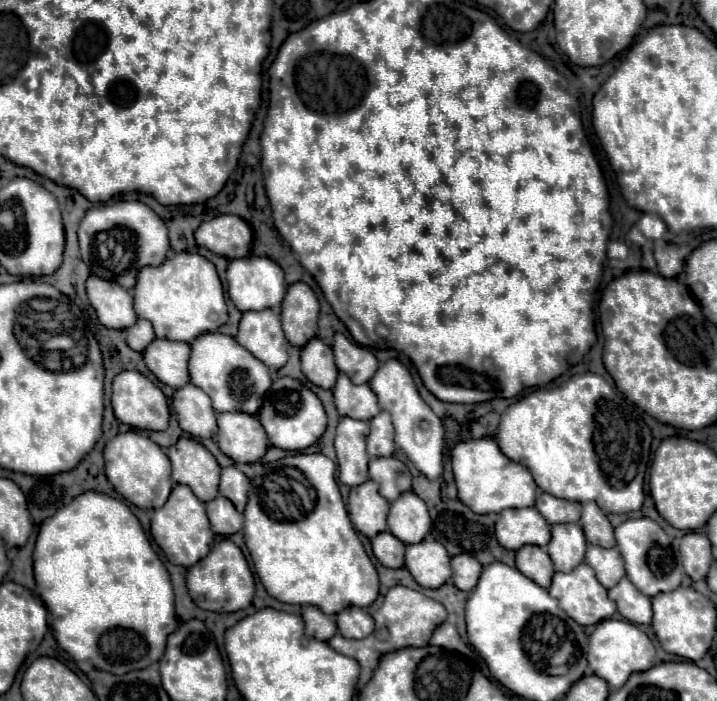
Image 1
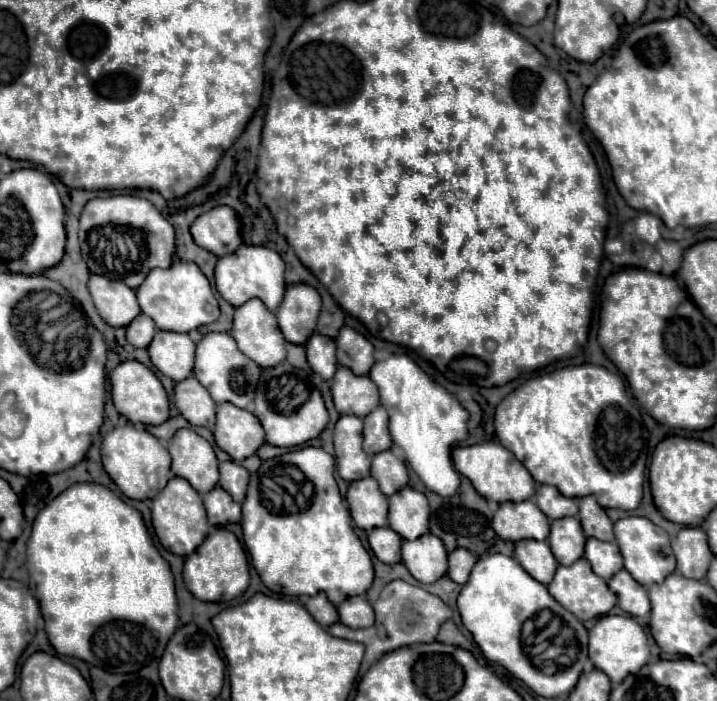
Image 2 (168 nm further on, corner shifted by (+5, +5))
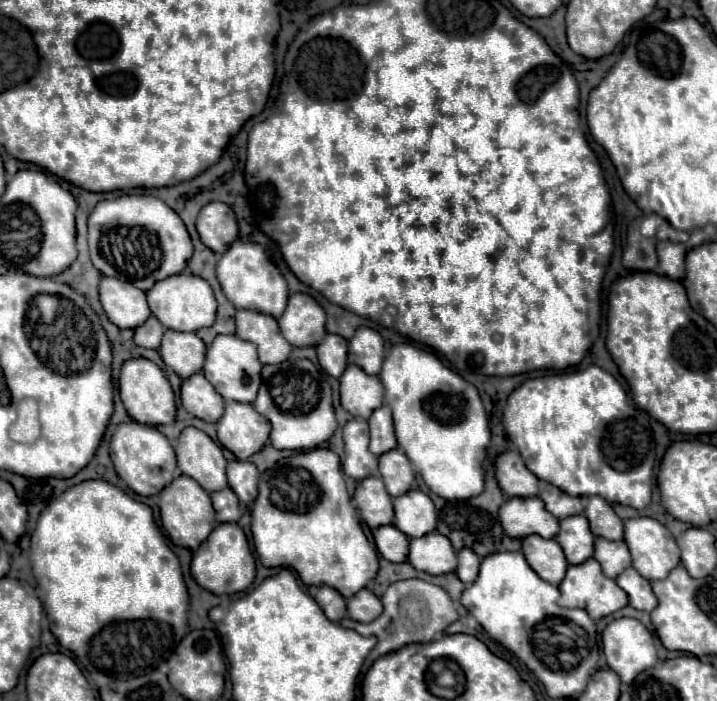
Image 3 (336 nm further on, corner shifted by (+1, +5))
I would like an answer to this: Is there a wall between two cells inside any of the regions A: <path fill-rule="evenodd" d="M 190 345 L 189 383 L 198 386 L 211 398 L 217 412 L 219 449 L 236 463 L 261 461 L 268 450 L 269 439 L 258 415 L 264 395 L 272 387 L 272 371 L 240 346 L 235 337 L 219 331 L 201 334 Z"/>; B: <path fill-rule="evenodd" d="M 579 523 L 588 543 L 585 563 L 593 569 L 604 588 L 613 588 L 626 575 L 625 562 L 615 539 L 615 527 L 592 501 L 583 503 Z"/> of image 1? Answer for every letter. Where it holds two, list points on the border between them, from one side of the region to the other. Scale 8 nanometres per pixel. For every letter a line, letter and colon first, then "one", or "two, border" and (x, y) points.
A: two, border (217, 413), (222, 411), (243, 411), (257, 416)
B: two, border (588, 544), (602, 547), (616, 547)

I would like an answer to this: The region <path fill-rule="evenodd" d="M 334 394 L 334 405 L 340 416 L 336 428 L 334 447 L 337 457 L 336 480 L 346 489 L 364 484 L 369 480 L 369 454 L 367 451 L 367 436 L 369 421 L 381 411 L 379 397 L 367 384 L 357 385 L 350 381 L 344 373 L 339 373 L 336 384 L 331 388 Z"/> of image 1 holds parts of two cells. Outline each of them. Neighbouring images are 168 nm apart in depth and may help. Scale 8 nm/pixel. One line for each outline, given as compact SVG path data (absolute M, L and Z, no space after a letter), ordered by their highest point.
M339 373L337 382L331 390L340 417L370 421L381 411L379 397L376 397L368 383L354 384L344 373Z
M340 417L334 447L337 457L336 480L346 489L369 480L367 436L369 421Z

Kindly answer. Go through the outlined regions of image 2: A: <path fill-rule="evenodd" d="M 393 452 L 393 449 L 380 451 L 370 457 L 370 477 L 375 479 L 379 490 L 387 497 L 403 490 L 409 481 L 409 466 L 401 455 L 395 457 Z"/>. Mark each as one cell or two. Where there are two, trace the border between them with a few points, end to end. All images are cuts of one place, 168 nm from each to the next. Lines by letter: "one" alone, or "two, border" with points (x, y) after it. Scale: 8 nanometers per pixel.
A: one

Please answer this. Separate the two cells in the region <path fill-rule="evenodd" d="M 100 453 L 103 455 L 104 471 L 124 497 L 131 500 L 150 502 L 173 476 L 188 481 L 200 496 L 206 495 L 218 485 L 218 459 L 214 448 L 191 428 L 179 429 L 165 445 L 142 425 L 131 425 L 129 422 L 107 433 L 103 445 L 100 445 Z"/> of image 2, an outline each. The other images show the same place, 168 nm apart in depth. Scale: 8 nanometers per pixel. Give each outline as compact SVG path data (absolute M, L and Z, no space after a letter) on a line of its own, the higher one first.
M129 422L123 427L115 427L103 439L103 445L100 445L100 453L103 455L104 471L107 472L107 475L124 497L131 500L150 502L174 476L170 469L172 460L165 443L160 442L160 439L154 437L142 425L131 425Z
M191 428L176 431L166 448L172 460L172 474L188 481L200 496L218 485L218 459L214 448Z

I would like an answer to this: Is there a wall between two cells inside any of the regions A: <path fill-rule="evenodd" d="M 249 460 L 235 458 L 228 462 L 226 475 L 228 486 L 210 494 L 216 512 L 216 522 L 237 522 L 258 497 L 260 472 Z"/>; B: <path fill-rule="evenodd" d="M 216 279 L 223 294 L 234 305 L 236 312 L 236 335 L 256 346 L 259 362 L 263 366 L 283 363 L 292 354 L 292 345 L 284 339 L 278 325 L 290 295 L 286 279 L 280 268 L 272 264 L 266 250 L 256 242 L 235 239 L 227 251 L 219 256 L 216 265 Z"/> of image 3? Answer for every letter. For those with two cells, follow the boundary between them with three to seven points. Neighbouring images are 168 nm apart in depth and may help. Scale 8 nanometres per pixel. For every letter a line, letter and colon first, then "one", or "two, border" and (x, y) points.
A: two, border (228, 485), (237, 497), (247, 508)
B: two, border (238, 310), (248, 307), (251, 310), (270, 314), (277, 320)

